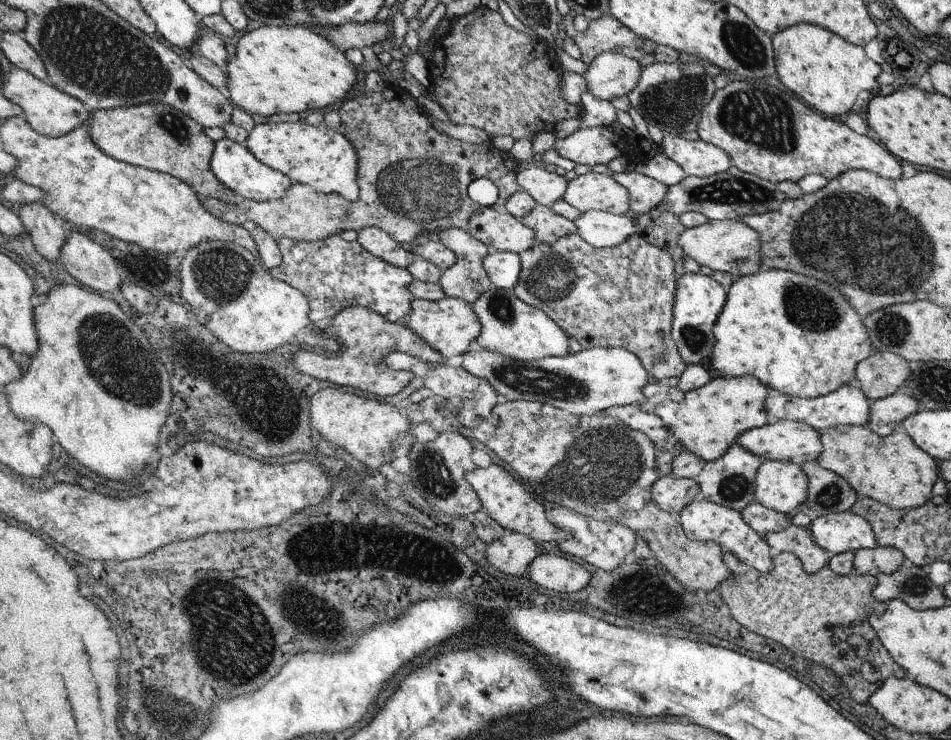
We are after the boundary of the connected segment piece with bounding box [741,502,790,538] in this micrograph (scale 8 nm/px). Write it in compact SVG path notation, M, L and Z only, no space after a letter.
M752 502L742 512L743 519L762 537L784 530L790 520L784 513Z

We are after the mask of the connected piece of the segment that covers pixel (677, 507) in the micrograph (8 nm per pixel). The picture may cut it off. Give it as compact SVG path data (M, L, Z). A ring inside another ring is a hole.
M671 472L669 475L660 476L652 485L651 497L662 510L678 514L700 492L701 488L695 480L678 478Z

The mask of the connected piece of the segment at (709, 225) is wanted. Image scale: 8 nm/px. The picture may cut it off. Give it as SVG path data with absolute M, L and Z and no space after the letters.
M712 219L686 229L679 235L679 243L689 257L702 266L732 274L735 279L758 272L763 268L763 250L760 233L738 219Z

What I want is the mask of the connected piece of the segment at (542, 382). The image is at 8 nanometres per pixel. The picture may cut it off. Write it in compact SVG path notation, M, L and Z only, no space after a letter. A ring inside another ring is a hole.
M474 341L462 355L462 368L487 380L508 401L538 401L589 417L604 414L612 407L646 404L643 388L649 384L650 375L633 352L620 347L596 347L567 357L517 361L482 348L478 341Z

